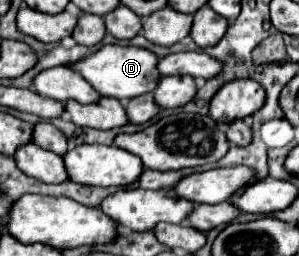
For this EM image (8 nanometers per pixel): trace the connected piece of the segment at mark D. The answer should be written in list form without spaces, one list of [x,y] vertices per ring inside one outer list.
[[[109,44],[109,46],[103,46],[99,52],[95,52],[93,56],[89,56],[89,60],[81,60],[81,64],[77,64],[77,72],[101,96],[111,96],[111,98],[125,102],[135,96],[153,92],[157,88],[157,84],[161,80],[161,74],[157,70],[157,62],[159,62],[159,58],[145,48]]]

